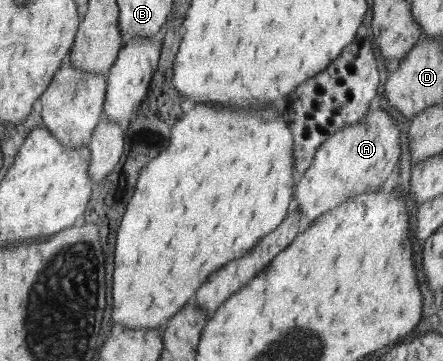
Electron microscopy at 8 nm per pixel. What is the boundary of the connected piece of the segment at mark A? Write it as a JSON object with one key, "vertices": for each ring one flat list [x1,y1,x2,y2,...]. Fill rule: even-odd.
{"vertices":[[375,104,363,121,349,125,329,138,317,152,311,168,296,185,298,210,303,213,304,227,313,225,324,214,341,206,352,196,381,189,399,158,399,128,389,114]]}

